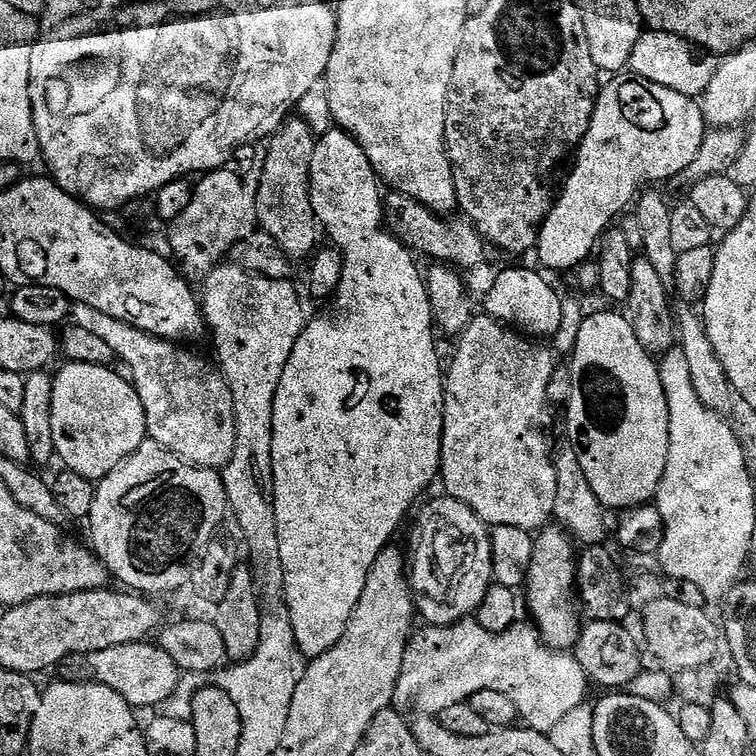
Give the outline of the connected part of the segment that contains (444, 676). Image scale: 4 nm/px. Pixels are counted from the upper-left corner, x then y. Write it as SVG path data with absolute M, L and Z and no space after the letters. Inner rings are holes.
M469 616L446 626L431 625L423 629L413 633L405 645L402 670L395 686L395 694L392 696L391 705L395 711L407 715L414 714L413 716L418 718L435 717L449 706L469 701L480 691L492 691L512 701L521 721L529 729L547 734L563 716L580 706L585 699L588 679L581 669L569 664L568 673L564 672L568 664L560 659L563 657L539 639L530 638L529 632L523 630L520 624L494 634L482 628L477 619Z

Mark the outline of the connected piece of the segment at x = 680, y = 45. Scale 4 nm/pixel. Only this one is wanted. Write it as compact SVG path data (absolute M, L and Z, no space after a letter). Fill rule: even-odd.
M644 30L634 44L627 67L633 77L639 78L656 90L666 90L677 96L696 98L706 91L718 65L715 59L712 61L707 58L712 59L680 36L674 36L669 32Z

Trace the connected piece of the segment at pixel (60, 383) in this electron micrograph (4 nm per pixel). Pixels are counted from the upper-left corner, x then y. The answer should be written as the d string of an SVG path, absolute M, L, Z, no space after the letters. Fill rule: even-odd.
M65 363L65 368L52 380L52 397L48 400L48 428L52 431L52 444L56 447L56 452L60 455L60 460L64 463L63 467L69 472L80 475L91 482L99 482L104 479L106 474L110 474L120 463L130 454L134 454L146 442L148 427L146 426L144 411L142 410L140 399L136 394L136 389L123 375L119 376L116 372L111 372L108 368L103 368L103 363L97 364L76 364Z

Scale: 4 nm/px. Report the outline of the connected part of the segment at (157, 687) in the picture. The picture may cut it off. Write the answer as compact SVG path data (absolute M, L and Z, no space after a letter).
M156 642L111 646L109 649L88 654L86 662L88 672L92 675L89 677L95 683L110 686L110 690L114 690L136 710L166 703L175 694L182 679L181 670L174 658L170 658L170 654L166 654L166 650L162 650Z

